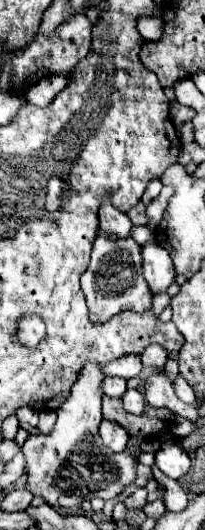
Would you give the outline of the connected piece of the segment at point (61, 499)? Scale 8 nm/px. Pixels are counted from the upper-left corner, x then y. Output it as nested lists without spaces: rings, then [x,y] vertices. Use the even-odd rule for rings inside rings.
[[[87,362],[83,366],[83,370],[79,372],[71,394],[67,396],[67,400],[61,404],[61,408],[57,408],[57,422],[53,426],[53,432],[43,436],[43,434],[31,434],[27,436],[25,444],[23,444],[23,454],[27,456],[27,488],[31,488],[31,492],[35,492],[35,496],[43,496],[45,502],[49,506],[59,506],[59,508],[75,508],[81,506],[85,500],[93,500],[93,498],[115,498],[117,494],[123,492],[123,486],[131,484],[131,480],[135,480],[135,458],[129,452],[121,452],[115,454],[111,452],[107,446],[103,446],[99,434],[97,434],[97,426],[101,422],[101,398],[103,398],[103,382],[105,382],[105,374],[103,374],[103,364],[97,362]]]

